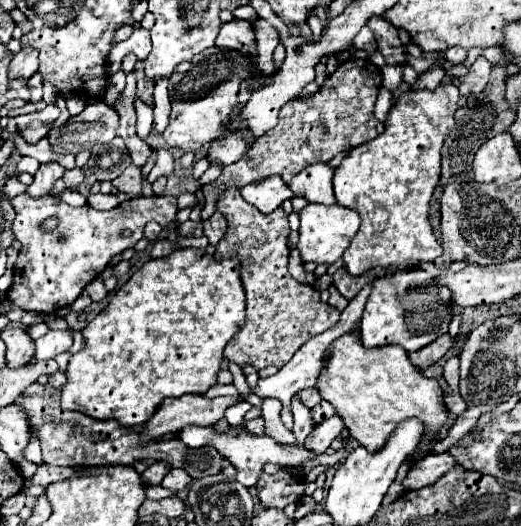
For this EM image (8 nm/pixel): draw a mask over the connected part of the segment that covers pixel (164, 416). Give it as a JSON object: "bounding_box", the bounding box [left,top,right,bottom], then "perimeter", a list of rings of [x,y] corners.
{"bounding_box":[141,395,245,441],"perimeter":[[[183,395],[177,399],[165,399],[155,411],[151,421],[145,423],[141,431],[141,441],[159,439],[181,431],[187,425],[215,425],[225,417],[225,409],[245,401],[245,397],[215,397],[207,399],[205,395]]]}

